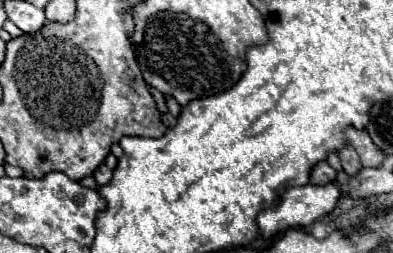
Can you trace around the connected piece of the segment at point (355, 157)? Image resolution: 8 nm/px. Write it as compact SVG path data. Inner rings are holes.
M343 146L341 150L337 150L337 154L339 154L339 158L341 158L341 164L343 164L343 170L345 172L349 172L351 176L361 168L361 162L359 162L359 154L355 152L355 148L353 146Z

